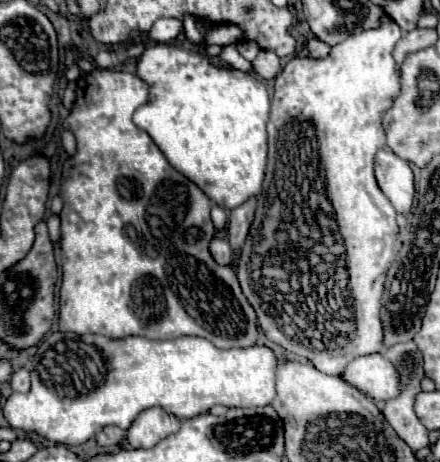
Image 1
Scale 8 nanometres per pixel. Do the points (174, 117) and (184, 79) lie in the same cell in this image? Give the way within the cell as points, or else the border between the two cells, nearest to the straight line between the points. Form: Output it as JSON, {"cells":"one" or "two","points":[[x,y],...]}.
{"cells":"one","points":[[173,97]]}

